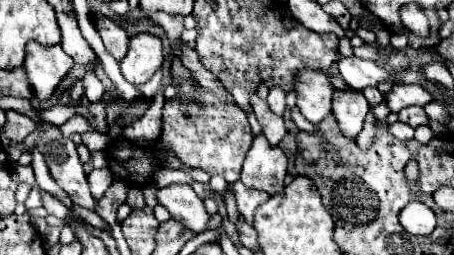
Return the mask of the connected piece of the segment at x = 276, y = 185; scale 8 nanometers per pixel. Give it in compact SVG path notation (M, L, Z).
M259 134L243 162L241 180L247 188L265 190L269 196L283 192L287 174L288 158L283 150L271 148L263 134Z

